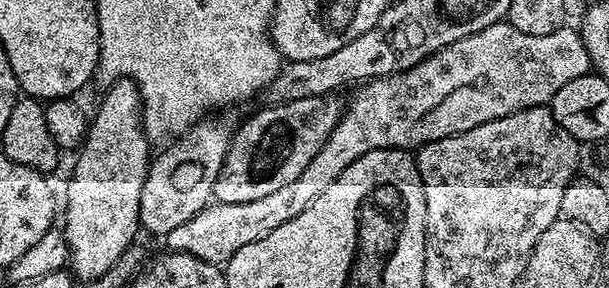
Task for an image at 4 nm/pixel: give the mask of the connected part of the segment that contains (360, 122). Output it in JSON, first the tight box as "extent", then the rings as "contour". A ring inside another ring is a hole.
{"extent":[165,22,592,265],"contour":[[[500,22],[481,30],[472,36],[461,38],[441,51],[414,64],[406,72],[393,76],[385,76],[378,80],[366,81],[351,96],[351,101],[339,113],[339,121],[329,134],[325,146],[305,166],[305,170],[293,182],[281,186],[281,190],[273,190],[273,194],[255,196],[251,200],[243,200],[240,204],[218,204],[213,202],[201,209],[185,226],[177,226],[177,230],[165,237],[165,244],[170,251],[187,252],[191,256],[201,258],[210,264],[226,265],[241,246],[249,246],[249,242],[257,242],[265,238],[277,226],[285,226],[291,218],[297,218],[329,182],[338,178],[344,170],[361,154],[369,154],[374,148],[406,148],[418,150],[429,142],[437,142],[441,138],[456,136],[458,132],[468,132],[485,122],[493,122],[497,118],[505,118],[522,108],[537,108],[546,105],[565,86],[565,82],[573,82],[573,78],[581,78],[592,71],[591,55],[583,44],[583,37],[571,26],[565,26],[553,34],[534,36],[521,34],[512,24]]]}

